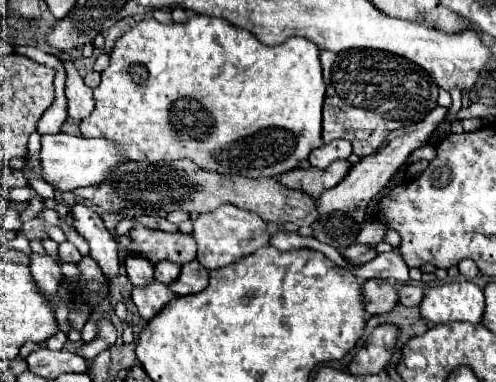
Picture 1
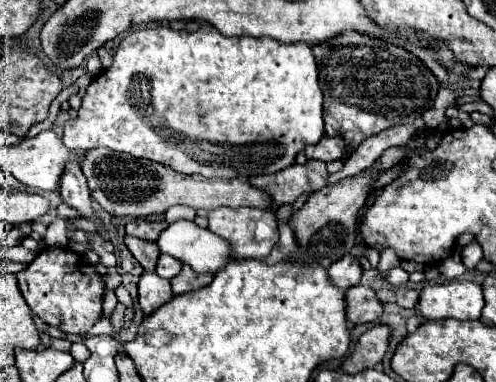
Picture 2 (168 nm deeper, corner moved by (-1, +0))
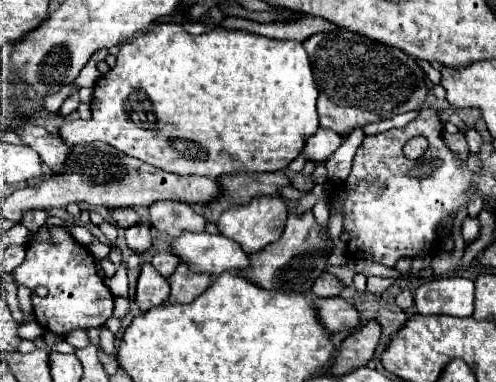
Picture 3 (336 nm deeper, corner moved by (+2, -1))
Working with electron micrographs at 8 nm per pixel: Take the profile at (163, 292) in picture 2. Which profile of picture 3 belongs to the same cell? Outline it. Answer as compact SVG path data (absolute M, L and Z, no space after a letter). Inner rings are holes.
M144 262L138 278L138 286L136 286L138 308L146 312L154 306L162 306L168 300L168 294L170 294L168 280L150 262Z

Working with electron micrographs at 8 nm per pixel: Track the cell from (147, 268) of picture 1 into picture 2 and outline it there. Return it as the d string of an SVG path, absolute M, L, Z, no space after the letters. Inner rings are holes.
M125 237L125 245L131 251L131 255L141 263L145 271L155 271L157 259L159 259L159 249L153 241L143 241L137 237Z

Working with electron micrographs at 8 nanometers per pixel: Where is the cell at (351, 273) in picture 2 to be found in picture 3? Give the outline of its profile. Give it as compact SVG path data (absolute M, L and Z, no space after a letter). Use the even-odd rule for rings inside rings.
M322 272L322 276L318 276L318 280L314 282L312 294L318 298L334 298L334 296L340 296L342 290L344 290L344 284L336 276Z

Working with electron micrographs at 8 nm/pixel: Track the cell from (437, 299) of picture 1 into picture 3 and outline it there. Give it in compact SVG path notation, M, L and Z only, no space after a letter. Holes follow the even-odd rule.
M460 276L438 278L416 288L414 304L420 314L448 314L472 316L474 310L474 282Z

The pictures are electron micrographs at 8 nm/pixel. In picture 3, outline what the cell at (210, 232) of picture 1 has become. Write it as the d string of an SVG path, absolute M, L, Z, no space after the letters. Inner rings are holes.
M260 196L258 200L252 200L246 206L234 206L226 210L218 220L218 228L226 238L234 240L242 250L250 254L258 252L270 242L276 242L284 232L286 218L288 218L288 208L280 196Z

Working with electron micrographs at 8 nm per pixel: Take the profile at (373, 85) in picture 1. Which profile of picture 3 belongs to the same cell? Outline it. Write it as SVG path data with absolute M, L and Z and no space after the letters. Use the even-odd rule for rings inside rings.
M350 30L314 34L304 42L318 88L320 126L346 138L354 128L418 110L428 94L426 72L398 48L374 42Z

